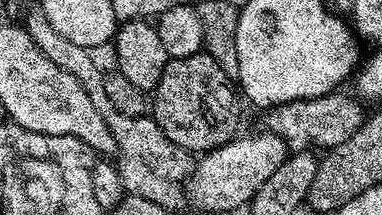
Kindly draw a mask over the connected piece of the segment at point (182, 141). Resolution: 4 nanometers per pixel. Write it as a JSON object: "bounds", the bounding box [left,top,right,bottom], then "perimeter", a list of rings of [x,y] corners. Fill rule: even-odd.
{"bounds":[153,52,238,152],"perimeter":[[[200,52],[172,58],[165,64],[165,72],[161,72],[161,80],[153,91],[153,117],[174,146],[188,152],[206,152],[224,146],[236,137],[238,101],[233,79],[225,76],[224,69],[217,64],[217,60],[213,60],[213,56]]]}

